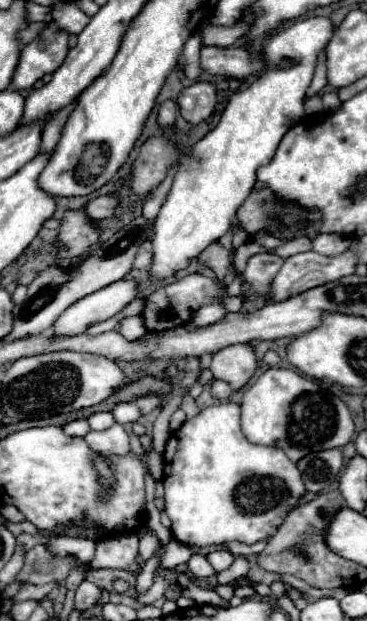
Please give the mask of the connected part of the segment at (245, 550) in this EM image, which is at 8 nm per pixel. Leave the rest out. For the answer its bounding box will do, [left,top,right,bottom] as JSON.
[223,541,265,555]

